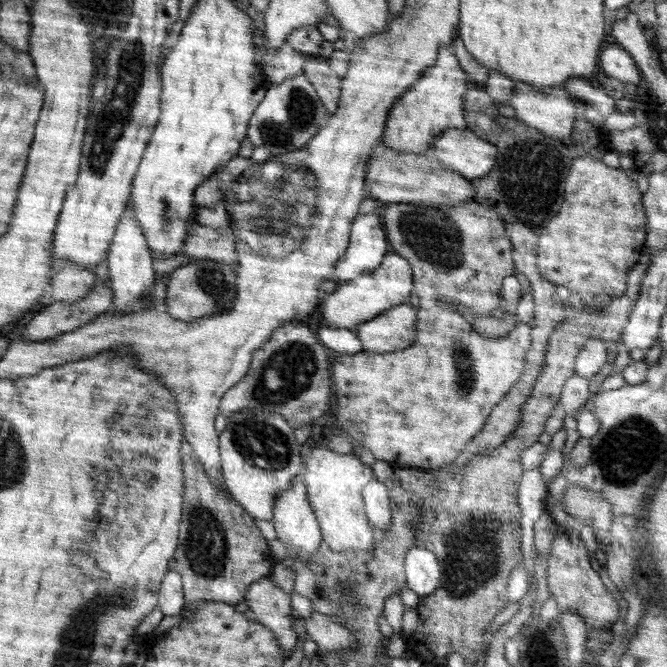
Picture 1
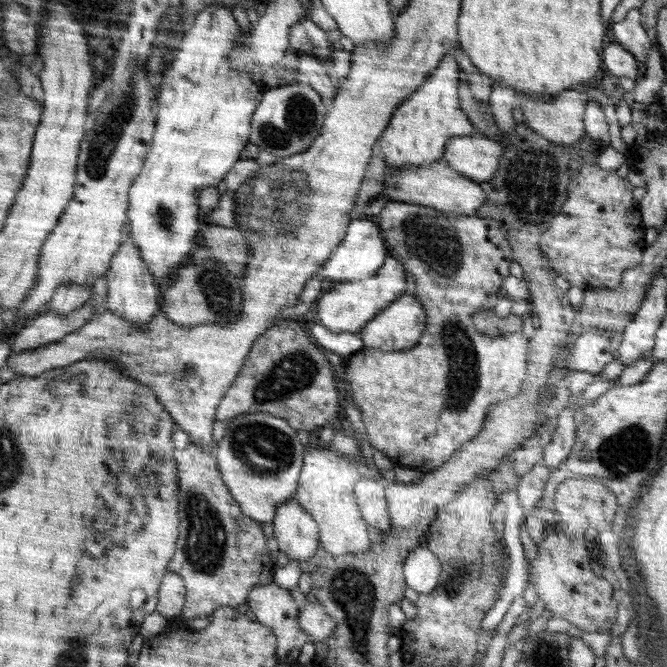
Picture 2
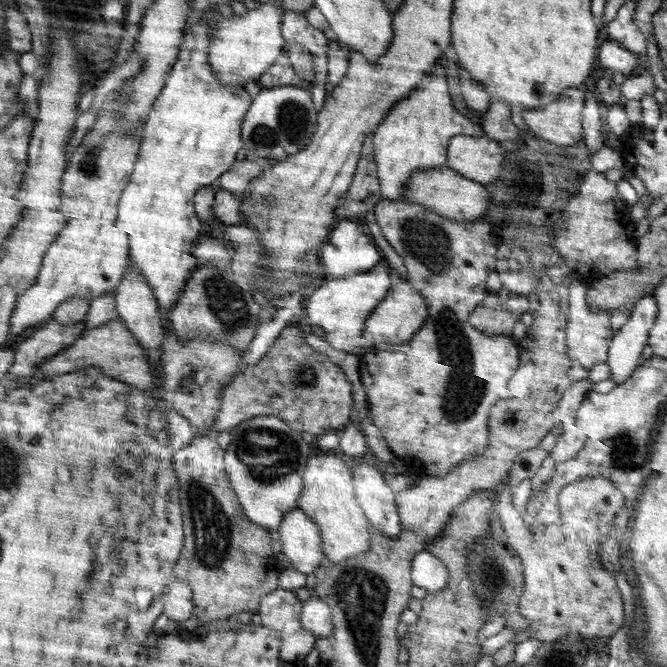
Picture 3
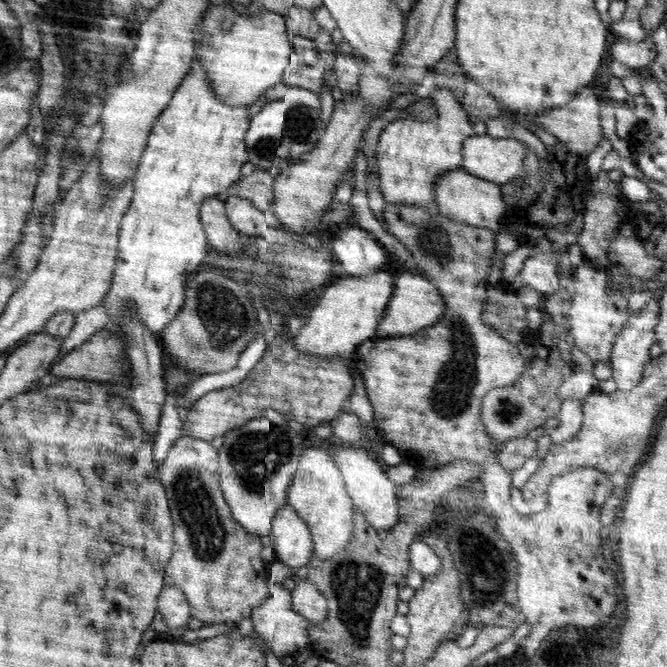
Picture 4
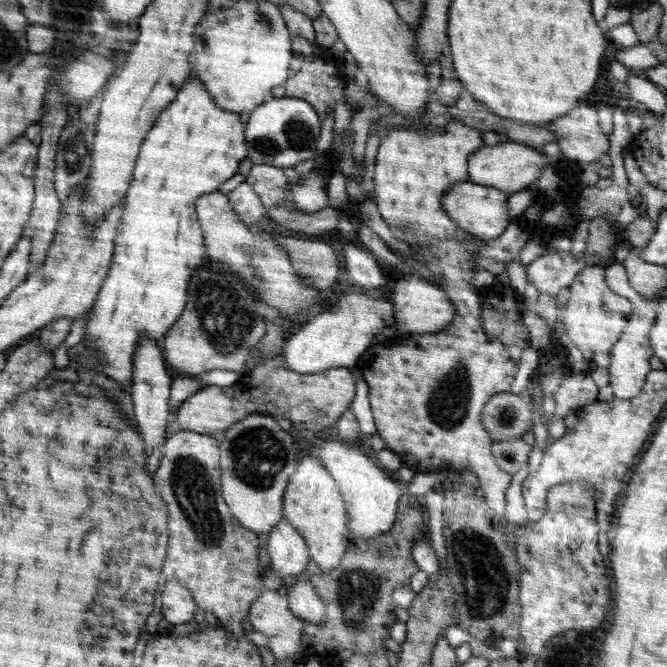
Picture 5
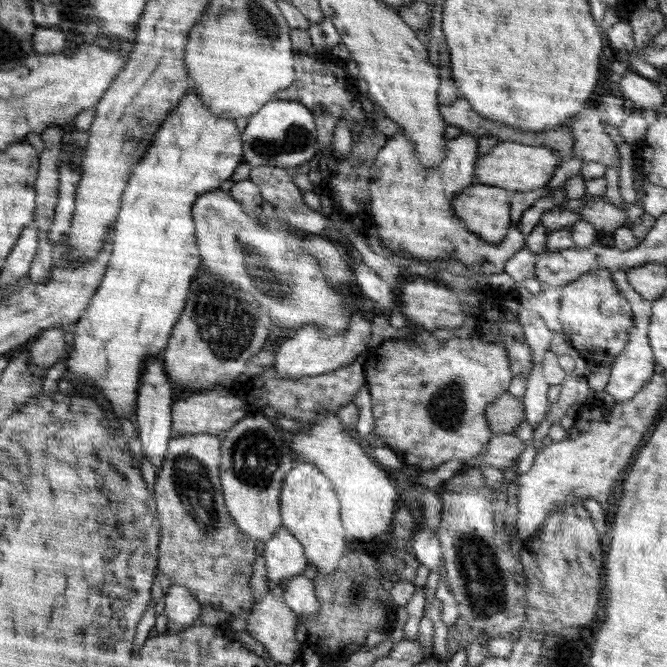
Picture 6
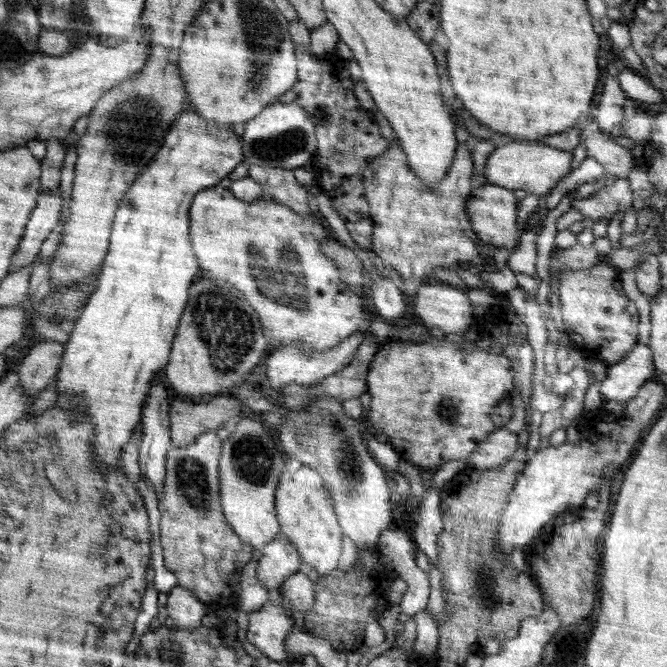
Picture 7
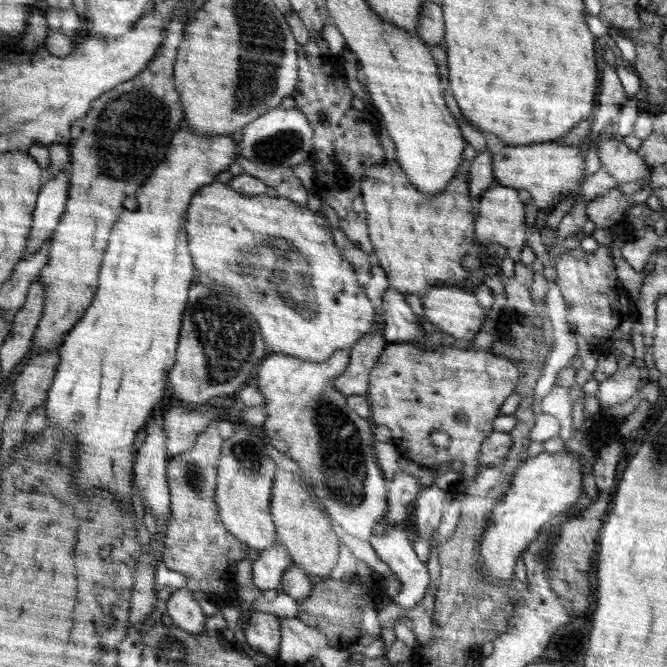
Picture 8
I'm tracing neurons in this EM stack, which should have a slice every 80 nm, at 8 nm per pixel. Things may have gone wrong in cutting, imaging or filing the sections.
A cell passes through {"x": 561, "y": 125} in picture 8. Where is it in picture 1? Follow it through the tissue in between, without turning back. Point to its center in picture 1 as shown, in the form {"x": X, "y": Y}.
{"x": 535, "y": 7}

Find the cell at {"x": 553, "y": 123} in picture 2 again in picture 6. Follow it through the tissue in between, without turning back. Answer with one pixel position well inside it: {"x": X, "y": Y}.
{"x": 591, "y": 143}

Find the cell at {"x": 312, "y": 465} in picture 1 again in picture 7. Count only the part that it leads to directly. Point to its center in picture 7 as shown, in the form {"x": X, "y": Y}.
{"x": 306, "y": 516}

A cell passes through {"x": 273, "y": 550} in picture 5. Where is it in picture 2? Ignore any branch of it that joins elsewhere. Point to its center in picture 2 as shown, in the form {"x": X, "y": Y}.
{"x": 297, "y": 533}

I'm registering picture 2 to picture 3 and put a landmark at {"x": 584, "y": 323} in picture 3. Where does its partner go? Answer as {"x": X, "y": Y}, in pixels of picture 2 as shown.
{"x": 591, "y": 326}

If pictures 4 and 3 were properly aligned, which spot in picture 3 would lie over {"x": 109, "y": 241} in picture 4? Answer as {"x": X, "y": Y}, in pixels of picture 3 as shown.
{"x": 116, "y": 238}

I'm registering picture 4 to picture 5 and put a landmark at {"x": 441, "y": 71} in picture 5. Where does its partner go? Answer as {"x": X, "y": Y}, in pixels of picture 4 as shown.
{"x": 441, "y": 65}

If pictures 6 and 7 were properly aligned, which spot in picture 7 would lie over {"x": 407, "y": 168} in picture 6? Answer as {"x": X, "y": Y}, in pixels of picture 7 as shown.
{"x": 407, "y": 168}

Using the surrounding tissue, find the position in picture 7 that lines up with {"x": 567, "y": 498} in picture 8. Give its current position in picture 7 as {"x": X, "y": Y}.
{"x": 567, "y": 498}

